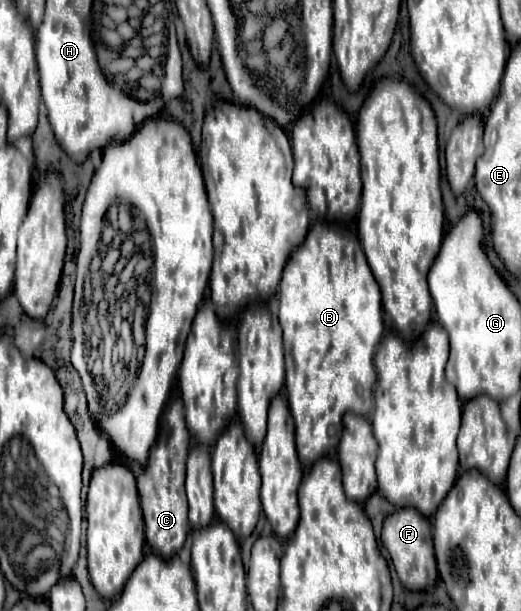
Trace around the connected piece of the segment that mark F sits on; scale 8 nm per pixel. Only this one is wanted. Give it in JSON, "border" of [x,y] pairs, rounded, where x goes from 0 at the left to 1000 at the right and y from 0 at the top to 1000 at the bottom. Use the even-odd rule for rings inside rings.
{"border":[[[774,831],[770,838],[743,841],[735,851],[731,867],[731,887],[747,900],[754,926],[762,933],[762,943],[770,956],[785,966],[816,966],[835,956],[839,949],[839,920],[831,907],[831,874],[827,874],[827,854],[820,845],[804,841],[800,835]]]}

